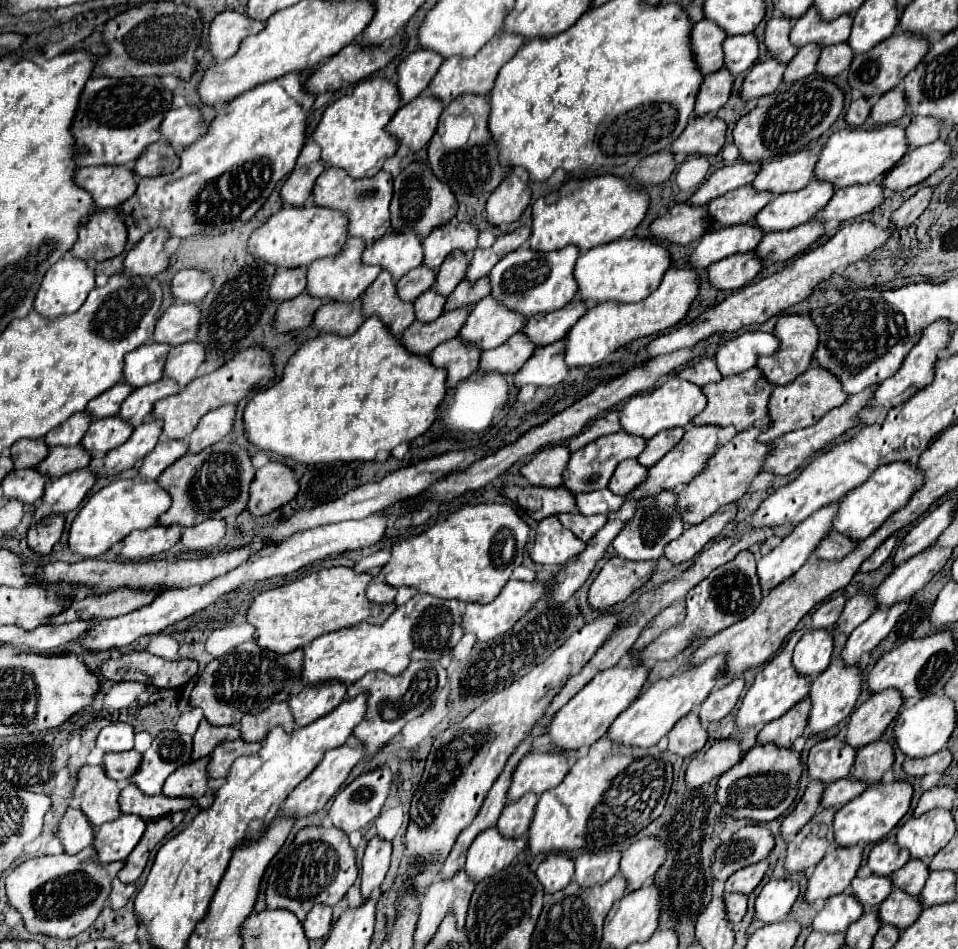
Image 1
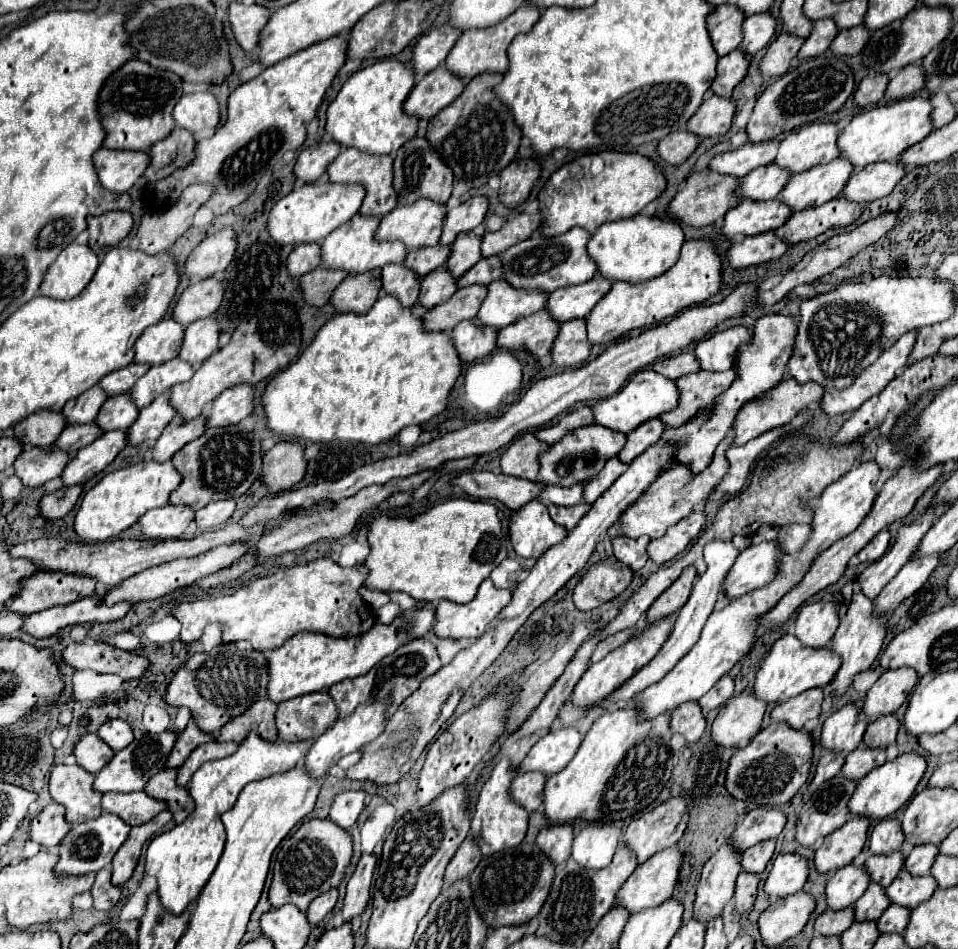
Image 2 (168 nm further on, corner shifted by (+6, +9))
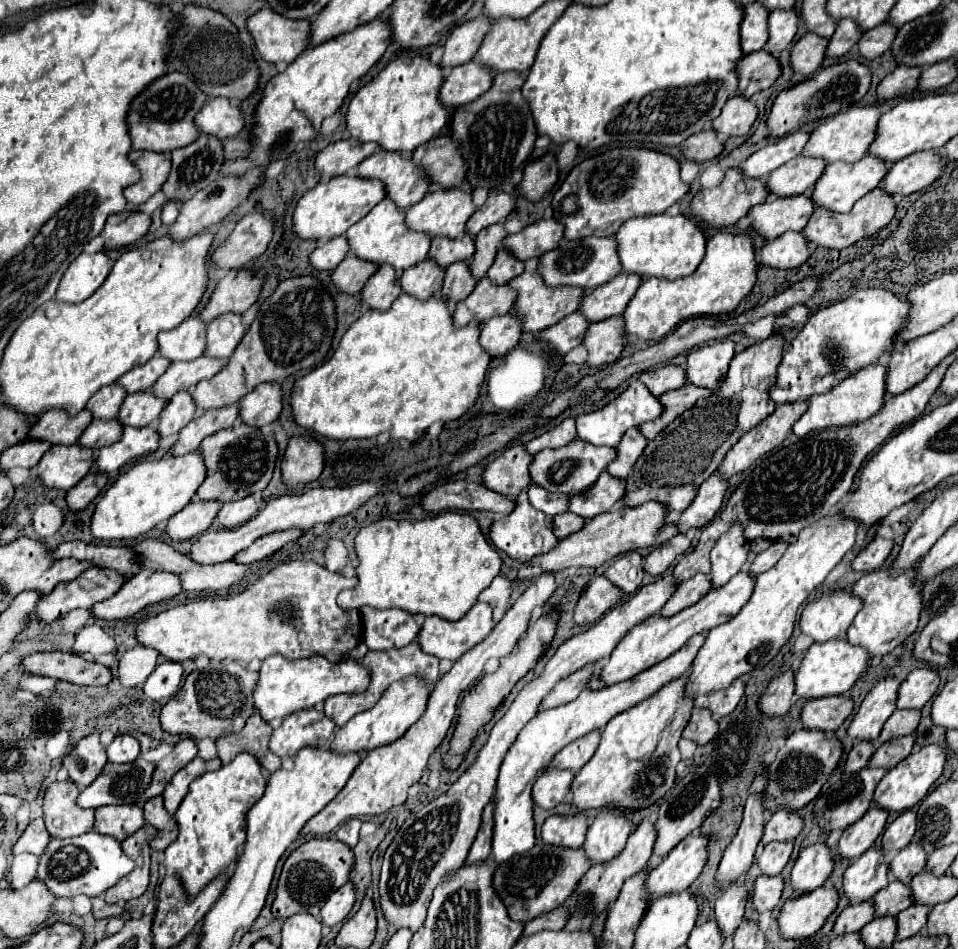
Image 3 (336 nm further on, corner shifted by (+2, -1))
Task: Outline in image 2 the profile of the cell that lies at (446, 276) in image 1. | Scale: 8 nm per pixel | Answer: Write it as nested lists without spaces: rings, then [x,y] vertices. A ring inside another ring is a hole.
[[[460,233],[456,241],[450,245],[450,257],[446,261],[446,269],[454,279],[462,277],[472,265],[480,261],[480,237],[474,233]]]

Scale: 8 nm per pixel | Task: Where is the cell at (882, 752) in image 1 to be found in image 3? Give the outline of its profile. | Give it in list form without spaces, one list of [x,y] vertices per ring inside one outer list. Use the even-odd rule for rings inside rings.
[[[896,709],[888,721],[882,727],[882,733],[878,737],[878,743],[896,739],[896,737],[904,737],[916,731],[920,723],[920,711],[918,709]]]

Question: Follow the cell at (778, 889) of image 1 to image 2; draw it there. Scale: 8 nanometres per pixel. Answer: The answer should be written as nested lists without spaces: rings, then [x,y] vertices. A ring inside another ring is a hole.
[[[780,853],[764,883],[764,893],[770,901],[798,893],[808,877],[808,863],[794,853]]]

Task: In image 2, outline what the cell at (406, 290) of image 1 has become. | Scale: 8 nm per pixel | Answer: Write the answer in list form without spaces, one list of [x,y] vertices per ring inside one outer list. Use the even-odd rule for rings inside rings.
[[[424,247],[424,249],[414,249],[406,255],[404,259],[404,267],[414,271],[418,277],[424,277],[428,273],[432,273],[434,269],[446,265],[448,259],[448,247]]]

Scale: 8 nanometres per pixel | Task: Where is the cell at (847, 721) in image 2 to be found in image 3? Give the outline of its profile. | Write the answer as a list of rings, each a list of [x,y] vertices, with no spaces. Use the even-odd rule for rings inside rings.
[[[888,675],[872,687],[872,691],[866,695],[858,713],[852,719],[852,725],[848,729],[850,737],[854,737],[856,741],[878,739],[882,725],[896,709],[896,695],[900,683],[902,681],[898,677]]]

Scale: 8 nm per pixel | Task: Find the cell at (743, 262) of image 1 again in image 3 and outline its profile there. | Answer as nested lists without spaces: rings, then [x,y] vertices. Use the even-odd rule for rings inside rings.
[[[784,233],[778,239],[766,243],[766,247],[756,255],[760,265],[770,265],[776,269],[794,269],[806,263],[812,255],[812,245],[802,233]]]

